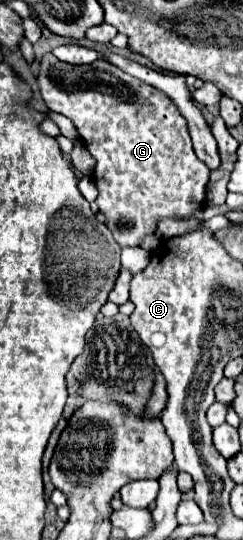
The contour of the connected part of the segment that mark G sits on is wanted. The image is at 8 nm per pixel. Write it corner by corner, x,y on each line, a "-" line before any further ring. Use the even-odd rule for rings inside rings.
44,54
42,60
40,60
40,66
38,66
38,88
40,88
40,94
46,102
46,106
58,114
64,114
66,118
70,118
78,130
78,136
82,138
86,150
94,156
96,160
96,168
92,172
92,176
96,174
96,188
98,188
98,198
96,198
96,206
100,210
100,214
104,214
106,218
106,226
108,230
114,234
114,240
126,248
126,246
140,246
144,236
148,234
154,234
156,228
158,228
158,220
160,218
184,218
184,216
192,216
198,208
202,208
204,200
206,200
206,184
210,180
210,170
206,168
206,164
196,156
194,148
192,148
192,142
190,142
190,134
188,134
188,126
186,122
178,122
180,120
180,114
176,110
176,106
172,104
172,100
168,100
168,96
164,96
160,90
152,88
150,84
122,72
120,68
116,68
114,64
106,62
106,60
96,60
92,64
86,64
86,66
72,66
72,64
64,64
62,60
56,60
56,56
52,54

